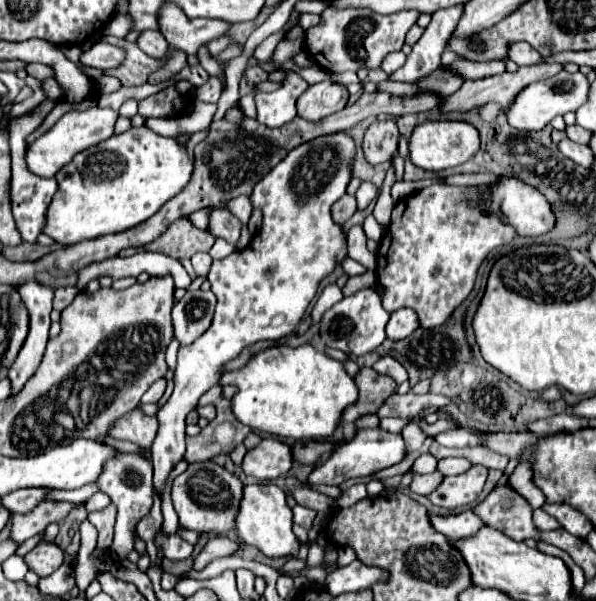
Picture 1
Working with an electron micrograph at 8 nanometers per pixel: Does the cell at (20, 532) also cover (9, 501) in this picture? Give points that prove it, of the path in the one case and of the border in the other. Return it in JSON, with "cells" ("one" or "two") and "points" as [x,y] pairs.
{"cells":"two","points":[[11,515],[13,513],[24,513],[32,511],[32,508],[35,508],[43,500]]}

